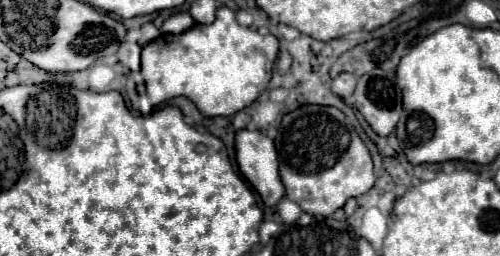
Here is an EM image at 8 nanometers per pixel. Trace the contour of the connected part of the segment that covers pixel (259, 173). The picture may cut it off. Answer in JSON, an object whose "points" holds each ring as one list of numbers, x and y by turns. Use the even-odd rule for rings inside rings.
{"points":[[241,129,237,133,237,166,267,207,275,207,285,197,279,177,277,151,269,137,259,131]]}

